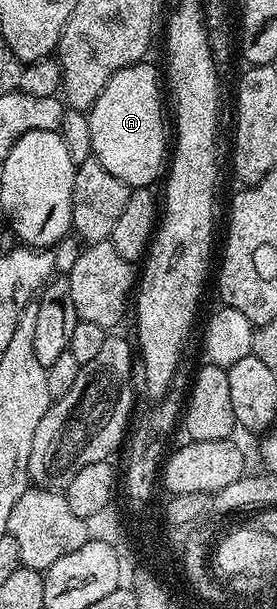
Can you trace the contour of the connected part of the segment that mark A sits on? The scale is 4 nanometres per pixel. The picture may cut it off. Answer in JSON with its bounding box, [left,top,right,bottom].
[88,61,166,189]

